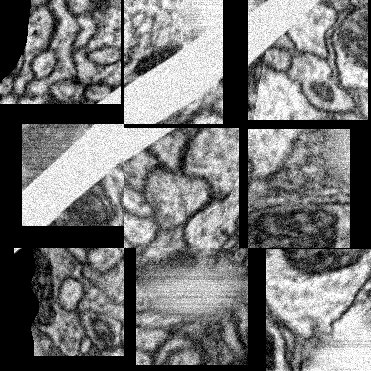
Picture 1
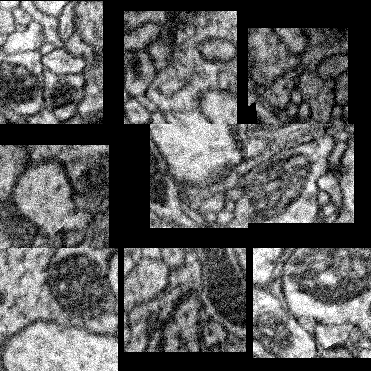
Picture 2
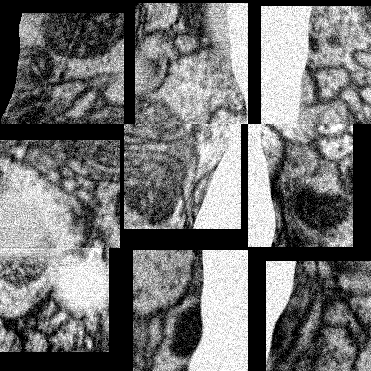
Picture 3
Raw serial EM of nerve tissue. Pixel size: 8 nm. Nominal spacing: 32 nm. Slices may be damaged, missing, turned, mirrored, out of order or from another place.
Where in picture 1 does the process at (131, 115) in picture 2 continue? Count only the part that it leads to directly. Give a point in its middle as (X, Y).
(44, 64)

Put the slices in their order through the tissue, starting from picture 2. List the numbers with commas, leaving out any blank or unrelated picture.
2, 3, 1

